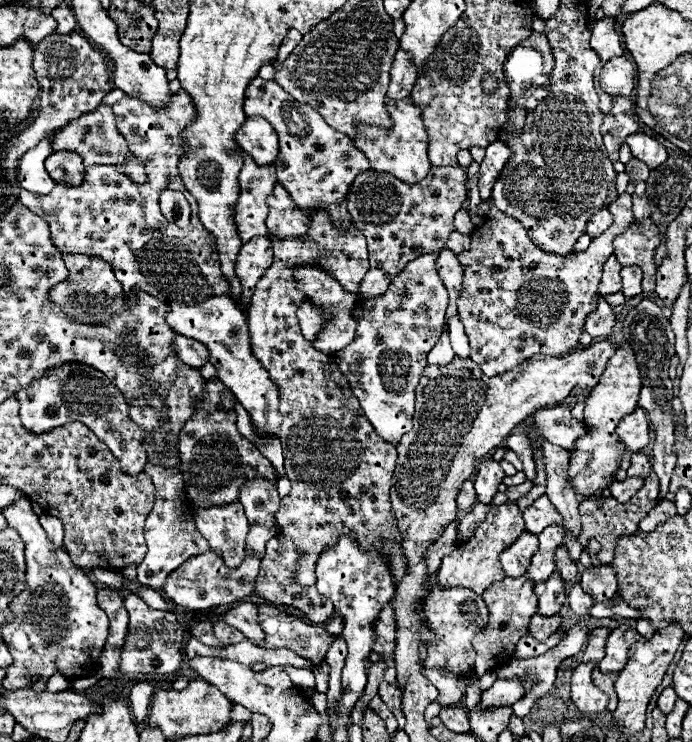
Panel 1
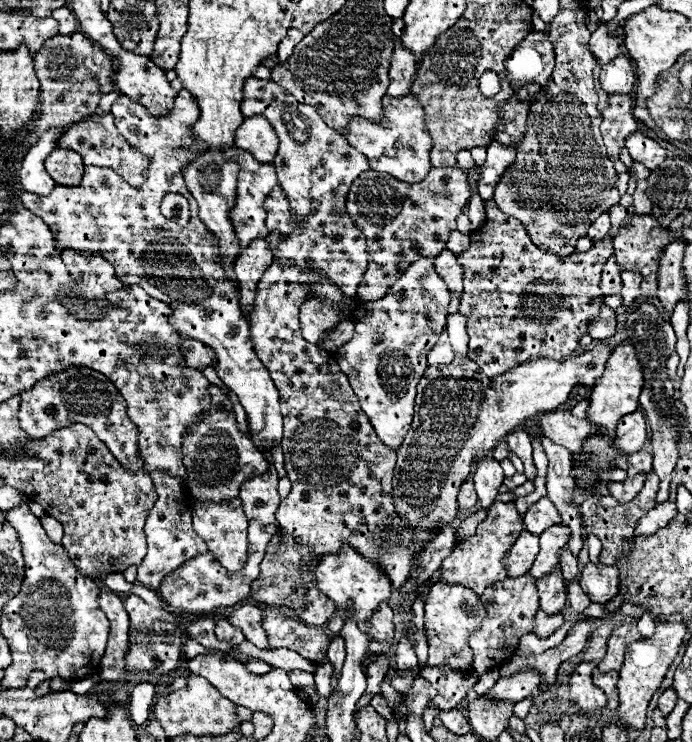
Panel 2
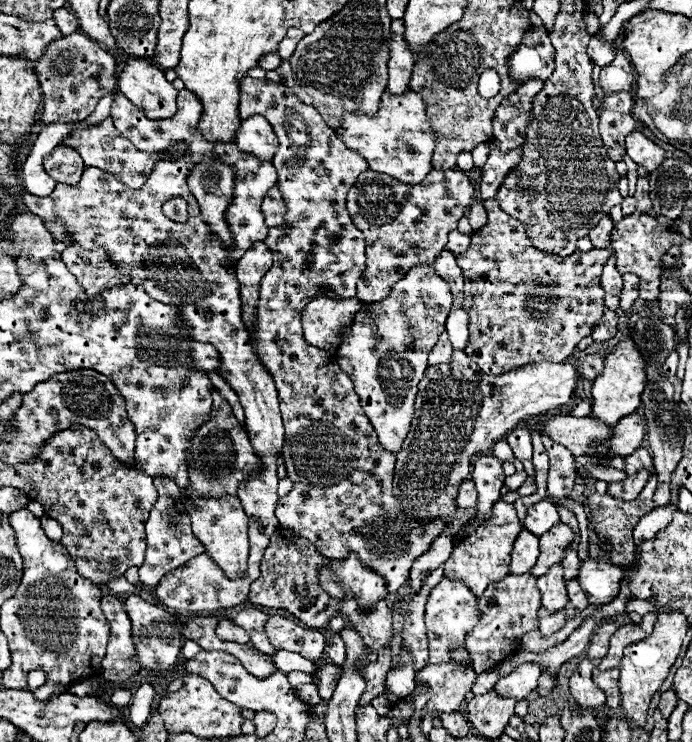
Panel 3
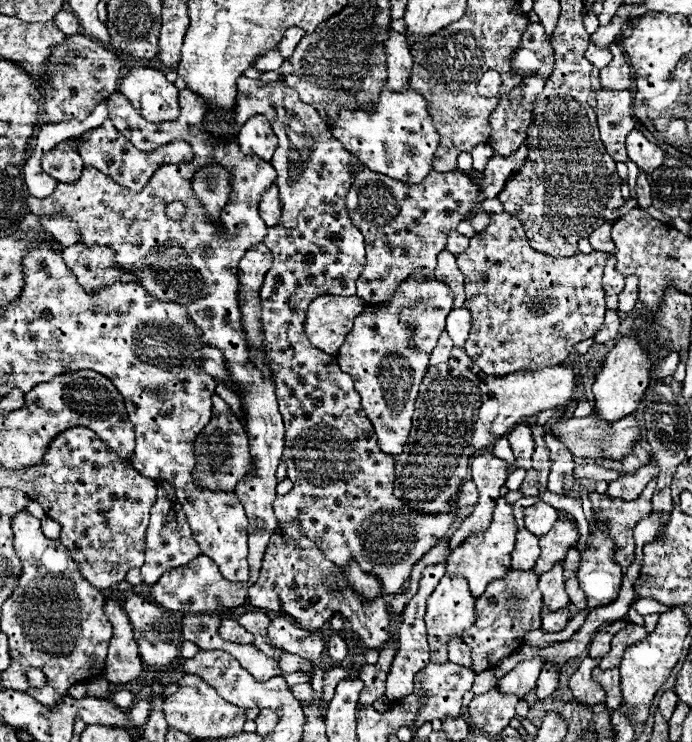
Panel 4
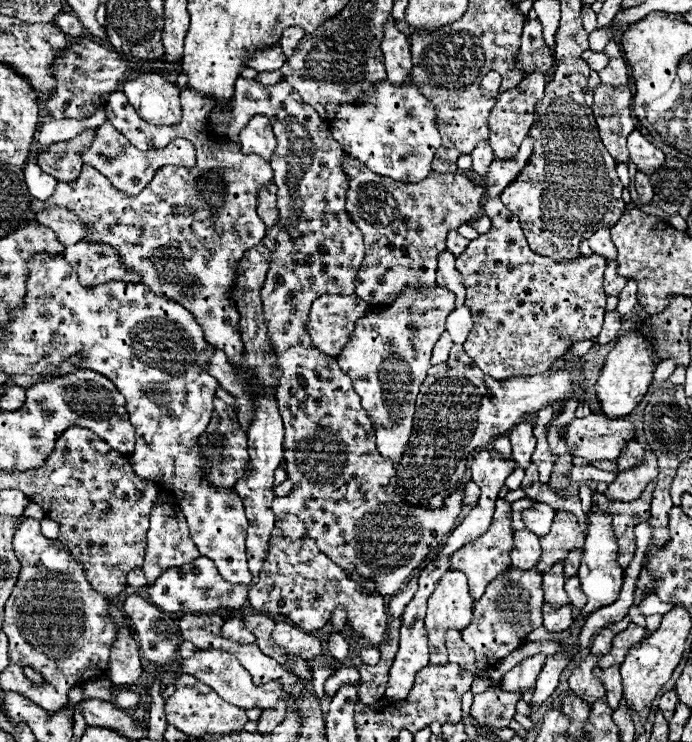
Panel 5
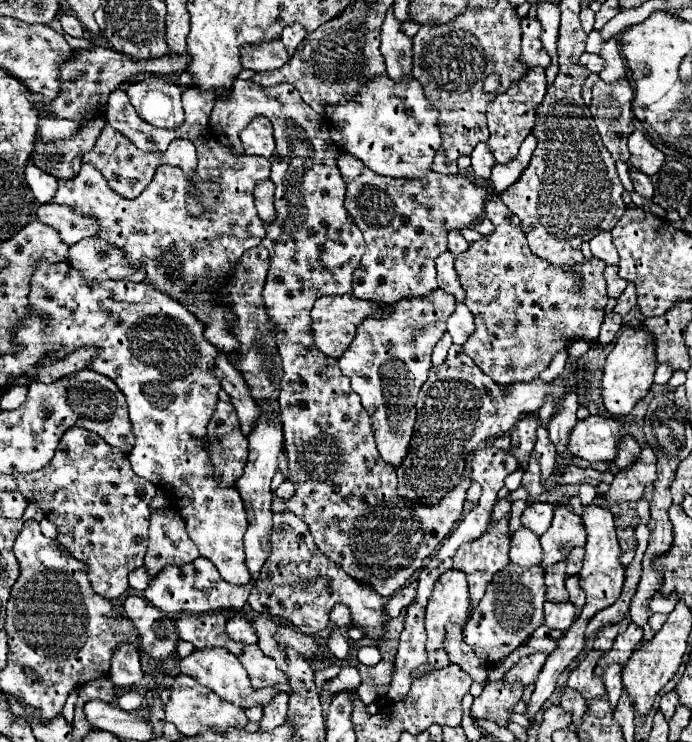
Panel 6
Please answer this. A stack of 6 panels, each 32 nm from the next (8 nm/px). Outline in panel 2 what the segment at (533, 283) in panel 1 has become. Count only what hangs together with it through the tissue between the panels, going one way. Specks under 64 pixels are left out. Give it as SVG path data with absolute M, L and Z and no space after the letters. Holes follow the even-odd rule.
M622 196L620 204L616 204L616 206L610 208L612 230L608 232L608 236L606 236L600 244L594 244L588 252L574 252L574 254L564 256L564 258L562 258L562 256L556 256L556 254L548 254L548 252L536 248L536 246L530 242L530 238L528 238L524 226L520 224L520 220L516 220L516 218L506 216L504 212L500 212L500 210L496 208L496 202L494 202L494 200L486 200L484 206L486 206L486 224L482 224L478 230L472 232L472 236L470 236L470 238L472 238L472 244L470 244L470 248L468 248L466 252L458 254L458 264L464 268L464 292L462 292L462 300L460 300L460 312L466 314L466 328L468 328L468 334L470 334L468 356L482 368L482 372L484 372L486 376L500 376L500 374L508 372L510 368L516 368L516 366L520 366L520 364L524 364L524 362L528 362L528 360L532 360L532 358L540 358L540 356L546 356L548 360L564 360L564 358L568 358L568 356L578 348L580 338L588 334L588 324L600 314L602 296L604 296L602 290L600 290L600 286L598 286L598 284L600 284L602 266L604 266L604 260L608 260L608 258L614 254L612 236L618 232L620 224L622 224L626 218L630 218L630 216L634 214L634 200L632 200L632 196Z

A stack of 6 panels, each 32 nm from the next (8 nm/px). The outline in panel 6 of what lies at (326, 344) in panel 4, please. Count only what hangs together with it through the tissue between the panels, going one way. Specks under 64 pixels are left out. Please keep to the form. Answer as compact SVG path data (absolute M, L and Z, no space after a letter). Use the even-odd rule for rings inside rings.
M342 294L342 296L324 296L320 300L316 300L314 308L312 308L312 332L316 338L316 346L330 358L340 358L348 344L352 342L352 336L356 332L356 328L360 326L360 320L368 318L368 316L376 316L376 318L384 318L392 314L392 306L388 304L380 304L380 302L370 302L370 300L360 300L354 298L352 294Z

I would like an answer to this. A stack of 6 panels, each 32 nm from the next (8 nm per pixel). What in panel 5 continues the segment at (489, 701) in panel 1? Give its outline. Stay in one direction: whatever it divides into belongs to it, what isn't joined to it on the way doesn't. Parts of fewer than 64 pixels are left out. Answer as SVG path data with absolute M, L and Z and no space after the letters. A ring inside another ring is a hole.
M544 654L524 658L520 664L516 664L510 672L504 674L504 678L502 678L504 688L510 692L516 692L516 690L524 692L524 690L532 688L536 684L536 678L538 678L542 666L544 666L544 660L546 660Z

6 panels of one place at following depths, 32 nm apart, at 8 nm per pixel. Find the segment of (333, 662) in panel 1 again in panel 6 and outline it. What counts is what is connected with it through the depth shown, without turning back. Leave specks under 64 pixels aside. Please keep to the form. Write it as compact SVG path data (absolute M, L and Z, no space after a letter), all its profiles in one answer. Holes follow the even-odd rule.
M334 628L332 632L330 632L330 636L328 636L328 648L330 648L330 652L336 656L336 658L340 658L340 660L344 660L346 656L348 656L348 652L350 652L350 648L348 648L348 642L346 642L346 638L340 634L340 630L338 628Z

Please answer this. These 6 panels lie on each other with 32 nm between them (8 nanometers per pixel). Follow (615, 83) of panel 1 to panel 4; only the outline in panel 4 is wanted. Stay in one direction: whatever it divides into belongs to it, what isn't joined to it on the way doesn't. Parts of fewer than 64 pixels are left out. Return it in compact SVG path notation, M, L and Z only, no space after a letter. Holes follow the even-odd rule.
M616 42L608 44L608 50L612 54L612 62L600 70L600 82L604 88L610 90L628 90L632 88L632 70Z

